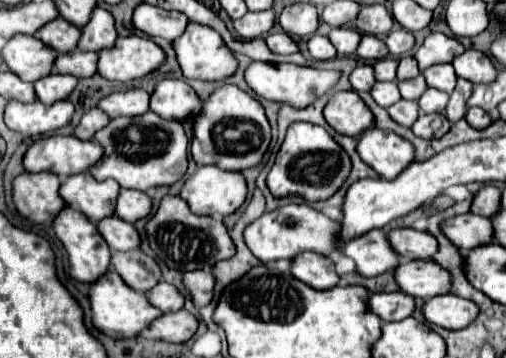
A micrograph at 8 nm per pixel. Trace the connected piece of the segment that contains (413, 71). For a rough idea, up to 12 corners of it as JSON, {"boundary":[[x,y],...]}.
{"boundary":[[403,56],[397,68],[397,80],[411,80],[419,74],[417,60]]}

